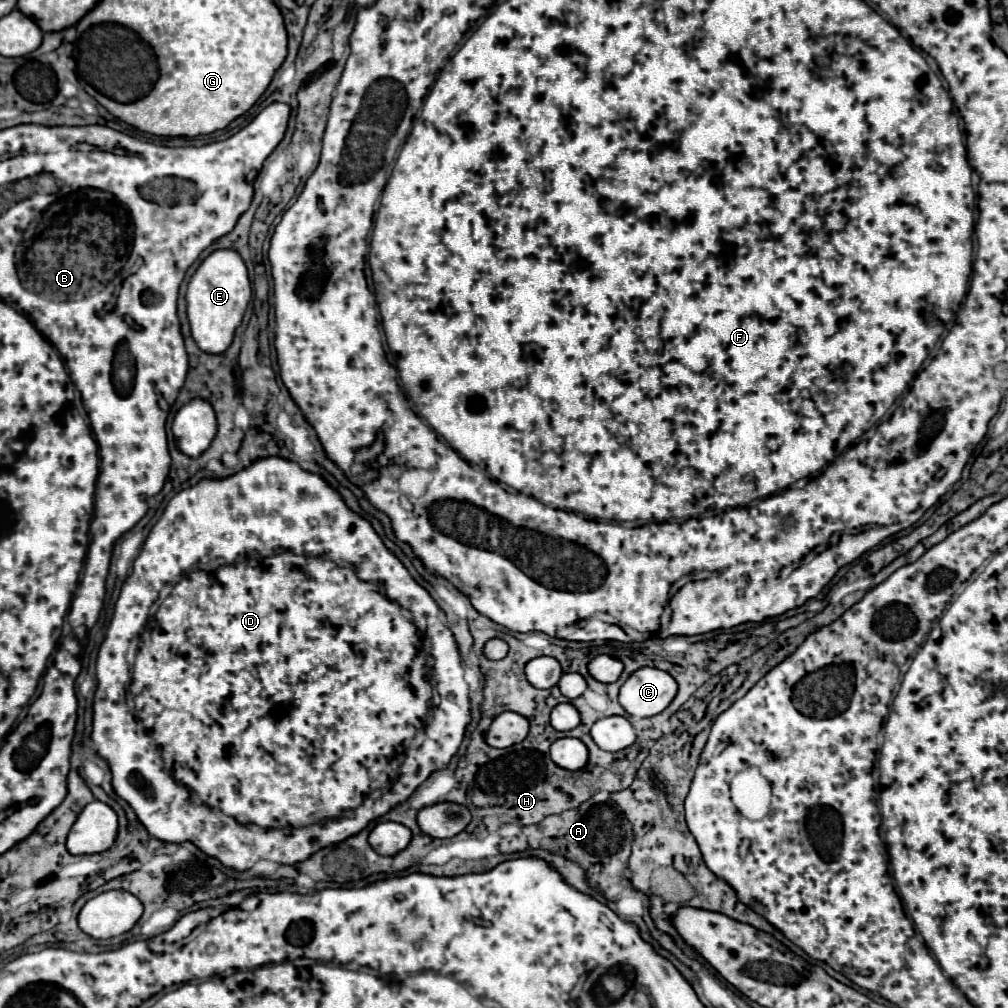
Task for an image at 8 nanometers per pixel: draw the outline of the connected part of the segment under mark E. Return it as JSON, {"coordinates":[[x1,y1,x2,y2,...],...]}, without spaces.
{"coordinates":[[234,249,214,251,202,261,202,265,196,269,194,277,188,283,186,307,188,307,192,339,204,353,220,355,230,347,234,331,242,323,250,297,252,297,252,287,248,279,248,269,242,257,234,253]]}

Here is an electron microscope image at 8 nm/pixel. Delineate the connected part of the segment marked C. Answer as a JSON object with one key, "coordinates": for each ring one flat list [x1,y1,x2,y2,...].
{"coordinates":[[642,667,620,687,620,705,632,717,654,717,676,697,678,683,660,669]]}

